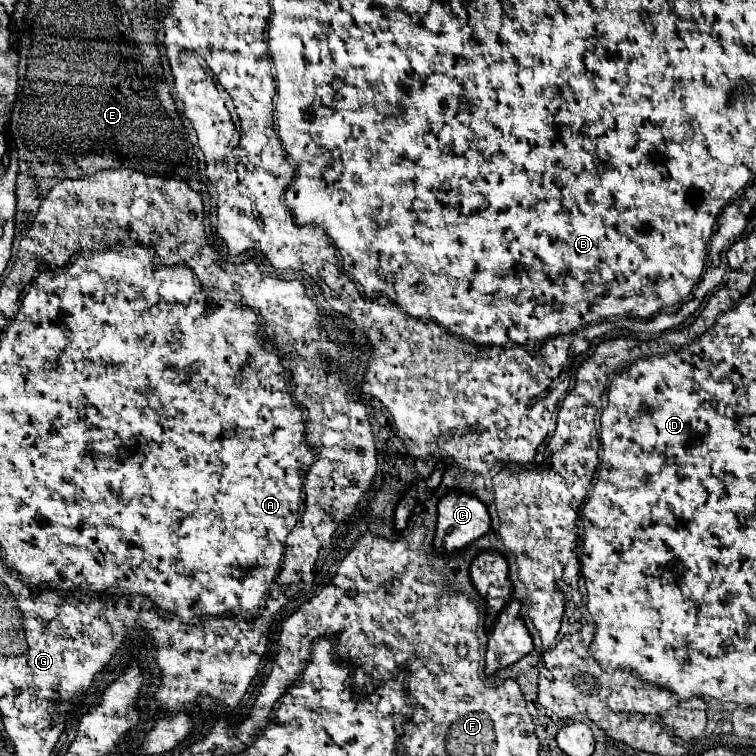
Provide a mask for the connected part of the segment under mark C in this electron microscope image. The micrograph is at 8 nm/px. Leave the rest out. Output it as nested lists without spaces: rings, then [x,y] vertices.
[[[449,492],[439,500],[439,522],[435,534],[435,550],[439,554],[453,554],[471,540],[487,534],[491,518],[487,506],[465,492]]]

